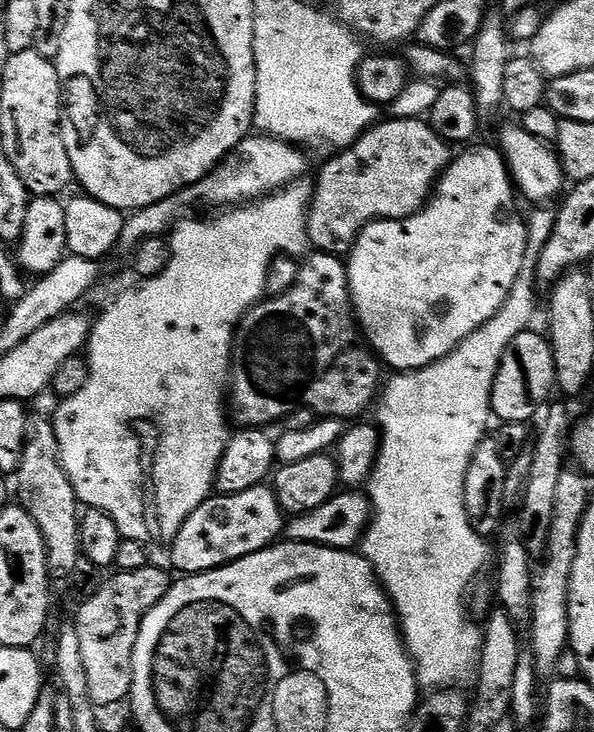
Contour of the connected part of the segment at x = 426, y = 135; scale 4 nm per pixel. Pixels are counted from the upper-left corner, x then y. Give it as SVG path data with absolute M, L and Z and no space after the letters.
M385 119L373 124L350 147L337 151L333 160L325 162L320 177L315 177L314 191L308 205L308 243L315 251L347 254L352 250L356 235L372 221L405 220L417 211L418 204L432 194L436 181L452 163L453 149L432 129L427 119Z

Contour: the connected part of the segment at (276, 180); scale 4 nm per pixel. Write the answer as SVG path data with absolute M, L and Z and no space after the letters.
M263 134L246 136L234 152L226 156L220 165L217 165L198 183L176 192L170 198L163 199L162 202L131 213L124 221L119 245L130 250L143 240L165 235L179 221L187 206L206 204L214 206L213 208L224 208L229 204L259 199L262 195L284 188L305 175L306 162L301 153L303 154L303 151L299 147L285 140L274 139L272 136Z

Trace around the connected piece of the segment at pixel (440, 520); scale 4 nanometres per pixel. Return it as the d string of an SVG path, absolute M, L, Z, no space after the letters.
M548 206L537 208L540 209L532 217L529 215L526 220L528 225L528 249L522 258L522 268L514 282L514 286L510 290L510 294L506 298L506 302L502 302L502 306L496 311L494 318L490 318L481 328L474 330L474 334L467 336L461 344L456 345L456 349L453 352L446 354L442 359L435 360L434 363L428 364L425 368L415 368L412 372L393 375L393 380L388 385L386 385L387 383L383 385L382 391L378 396L378 403L375 405L375 408L377 408L374 420L380 429L380 452L376 455L376 464L372 467L372 474L366 481L366 495L371 501L371 519L358 544L358 551L361 556L365 556L368 559L370 566L376 572L376 577L380 579L380 585L388 593L388 598L394 609L394 615L398 621L400 635L404 641L404 647L412 658L419 687L424 690L435 690L455 685L457 683L455 680L460 680L467 672L469 675L473 671L474 665L478 660L482 632L477 625L475 628L468 621L468 616L464 613L464 595L467 594L468 587L472 584L472 579L479 574L480 567L487 562L488 548L484 545L483 538L472 529L475 528L473 521L469 520L466 514L464 483L466 482L466 470L470 466L470 458L474 454L476 447L479 446L480 441L485 439L487 432L484 431L488 428L488 420L491 421L493 419L492 387L494 386L496 370L500 365L500 358L506 350L506 346L510 346L510 342L519 332L529 331L531 324L528 323L531 322L532 315L536 312L536 284L538 280L536 267L540 261L542 250L554 230L554 222L556 221L556 212L553 209L548 209Z

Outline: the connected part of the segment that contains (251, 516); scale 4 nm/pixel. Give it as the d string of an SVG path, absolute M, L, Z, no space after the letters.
M267 483L254 486L250 490L242 490L238 494L222 496L213 494L198 506L186 518L186 522L178 530L178 534L171 542L171 567L180 571L180 574L195 574L197 572L209 572L215 568L221 568L223 564L232 564L236 560L246 558L255 552L261 552L264 548L270 548L281 539L285 531L286 514L281 510L276 497L275 487Z

